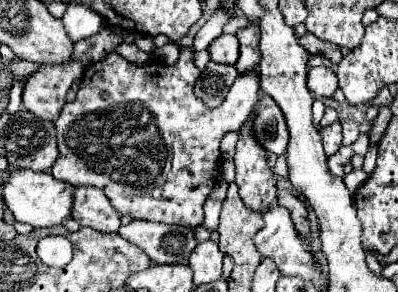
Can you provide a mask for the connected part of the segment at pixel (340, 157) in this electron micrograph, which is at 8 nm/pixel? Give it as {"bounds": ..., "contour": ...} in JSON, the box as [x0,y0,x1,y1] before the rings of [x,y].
{"bounds":[327,146,355,176],"contour":[[[341,146],[335,156],[329,156],[329,158],[327,158],[327,164],[329,164],[331,174],[343,176],[343,168],[345,168],[345,164],[351,160],[353,154],[355,154],[355,152],[353,152],[351,146]]]}

